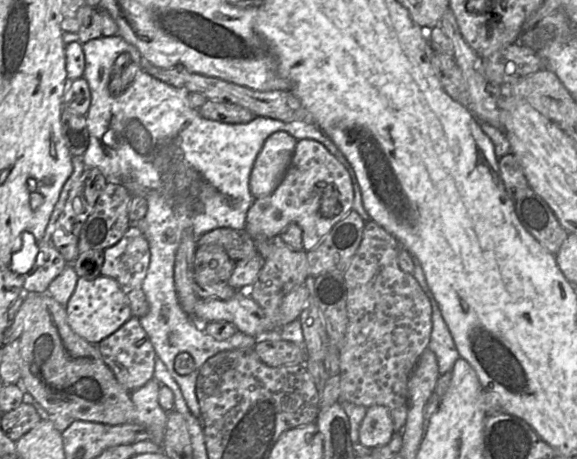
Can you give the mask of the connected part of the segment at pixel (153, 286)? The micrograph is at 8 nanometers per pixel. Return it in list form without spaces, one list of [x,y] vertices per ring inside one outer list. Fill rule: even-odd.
[[[102,36],[82,44],[85,56],[83,78],[87,81],[91,104],[86,114],[89,132],[89,146],[82,158],[73,156],[73,172],[65,182],[54,210],[51,223],[55,223],[64,210],[69,192],[79,184],[86,168],[97,168],[106,177],[108,183],[124,186],[134,196],[145,196],[148,210],[140,221],[143,235],[150,248],[150,264],[143,281],[143,291],[149,303],[149,312],[140,318],[141,325],[148,334],[157,357],[167,366],[168,371],[180,386],[186,404],[191,413],[201,418],[201,409],[196,394],[197,378],[205,362],[221,351],[253,348],[258,338],[237,331],[226,340],[216,340],[203,330],[209,322],[197,321],[189,316],[181,307],[174,283],[174,267],[177,250],[184,233],[190,230],[198,239],[214,229],[227,227],[235,230],[244,229],[247,212],[254,197],[250,191],[250,175],[257,155],[261,151],[266,139],[273,133],[286,131],[296,140],[313,139],[323,144],[346,169],[352,169],[346,157],[334,142],[313,123],[283,122],[281,120],[256,117],[248,123],[229,124],[202,117],[199,110],[189,104],[186,89],[168,85],[151,75],[139,71],[132,84],[118,95],[109,91],[112,68],[116,59],[128,53],[133,63],[140,66],[143,59],[137,48],[126,42],[121,36]]]

